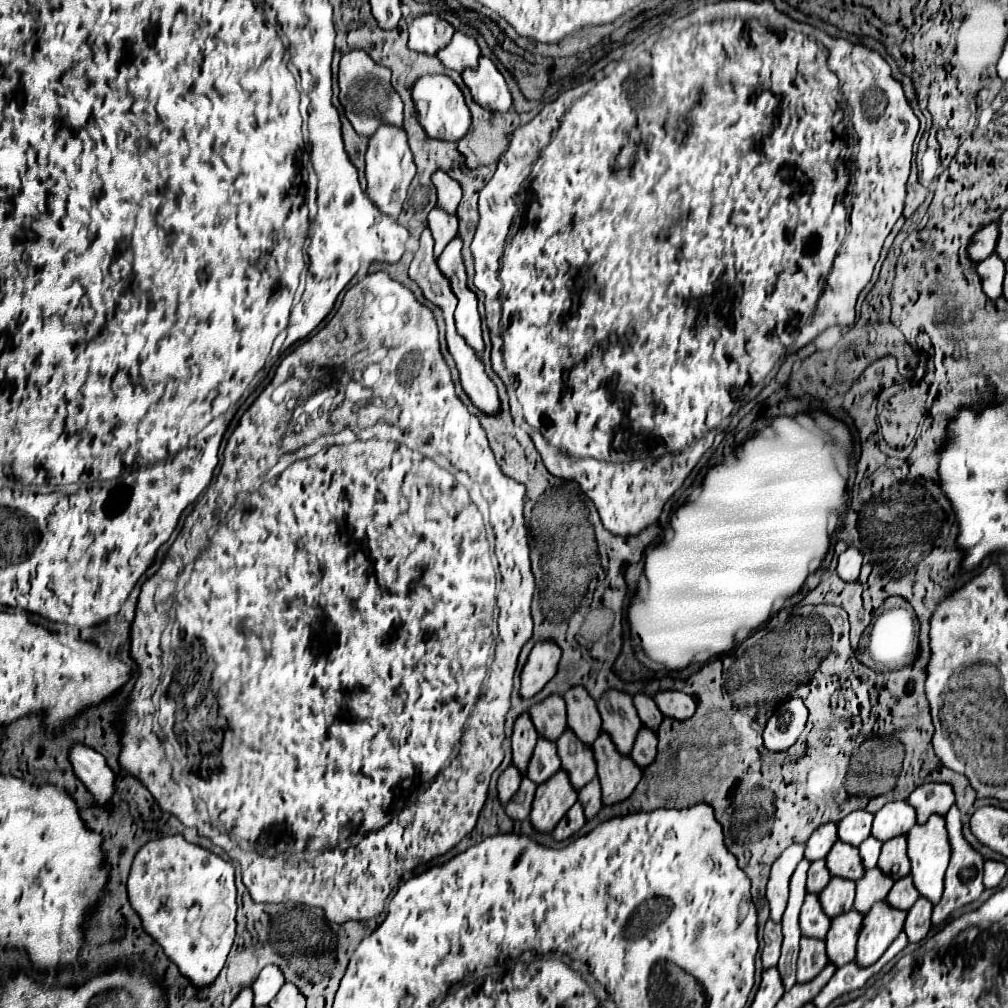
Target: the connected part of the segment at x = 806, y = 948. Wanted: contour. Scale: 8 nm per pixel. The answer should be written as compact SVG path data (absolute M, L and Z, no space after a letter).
M802 937L800 939L800 957L798 957L798 983L812 981L824 965L828 963L826 943L822 939Z

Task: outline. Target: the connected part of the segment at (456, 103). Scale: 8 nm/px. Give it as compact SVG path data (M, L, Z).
M444 75L420 77L416 81L416 85L412 87L412 99L416 103L420 123L424 125L424 129L430 137L444 139L444 141L460 141L470 131L470 127L472 127L470 107L466 105L464 93L450 77L444 77Z

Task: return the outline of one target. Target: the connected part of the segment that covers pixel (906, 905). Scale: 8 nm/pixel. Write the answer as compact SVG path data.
M906 875L906 877L902 877L902 879L898 879L898 881L894 883L894 887L890 889L886 901L888 901L892 907L896 907L896 909L908 911L908 909L916 903L918 897L920 897L920 893L918 893L918 889L914 887L912 877Z

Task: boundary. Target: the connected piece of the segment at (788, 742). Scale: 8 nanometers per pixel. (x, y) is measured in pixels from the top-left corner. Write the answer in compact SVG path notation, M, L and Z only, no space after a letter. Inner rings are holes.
M784 699L764 729L764 747L770 751L790 749L808 721L808 707L802 699Z

